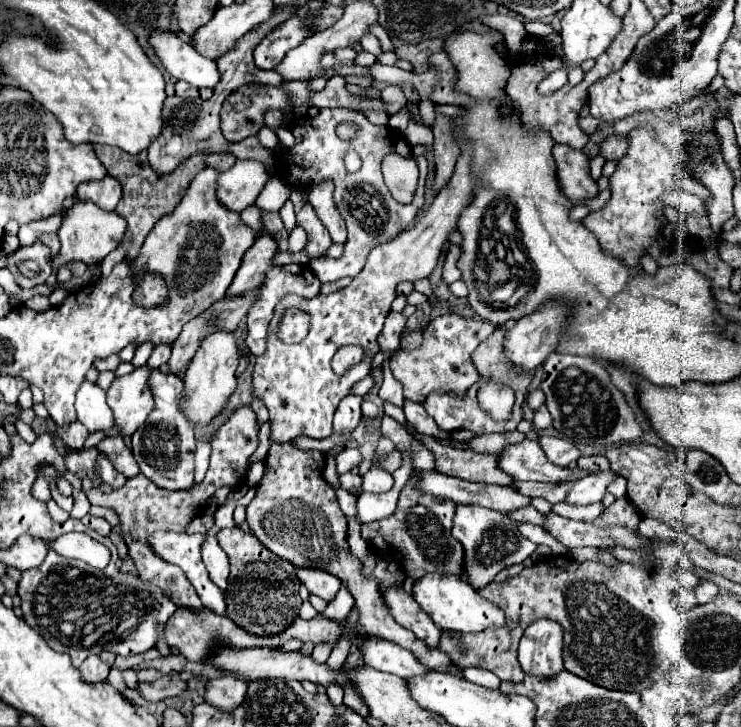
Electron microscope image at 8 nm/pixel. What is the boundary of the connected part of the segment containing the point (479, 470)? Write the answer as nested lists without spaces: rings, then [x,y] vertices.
[[[422,436],[422,442],[428,450],[434,452],[436,470],[442,474],[456,476],[456,478],[470,480],[470,482],[486,482],[486,484],[500,484],[500,486],[510,486],[514,482],[514,478],[510,478],[510,474],[506,474],[498,466],[500,454],[456,450],[428,436]]]

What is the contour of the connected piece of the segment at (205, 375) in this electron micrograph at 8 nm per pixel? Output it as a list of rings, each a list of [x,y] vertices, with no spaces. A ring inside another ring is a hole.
[[[220,330],[220,332],[210,334],[202,342],[202,346],[194,354],[194,358],[190,360],[186,374],[184,374],[184,396],[182,396],[178,408],[182,410],[182,414],[194,428],[208,426],[224,410],[230,396],[236,392],[238,356],[240,356],[240,350],[238,350],[236,336],[232,332]]]

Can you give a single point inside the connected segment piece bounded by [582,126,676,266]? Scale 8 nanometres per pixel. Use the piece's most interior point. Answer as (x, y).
(626, 226)

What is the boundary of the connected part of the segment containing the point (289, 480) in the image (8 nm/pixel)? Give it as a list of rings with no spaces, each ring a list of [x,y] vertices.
[[[270,444],[268,456],[264,460],[266,470],[258,484],[256,498],[246,508],[246,522],[252,534],[266,546],[272,554],[288,560],[296,568],[320,568],[328,574],[340,578],[348,592],[356,600],[358,622],[368,634],[376,634],[386,638],[410,652],[432,670],[446,670],[450,666],[450,658],[436,650],[428,650],[424,642],[420,642],[410,630],[402,628],[386,610],[384,598],[380,594],[378,582],[372,576],[362,574],[362,562],[350,554],[350,546],[346,542],[348,522],[344,512],[338,506],[334,490],[322,478],[322,452],[302,452],[288,444]]]

